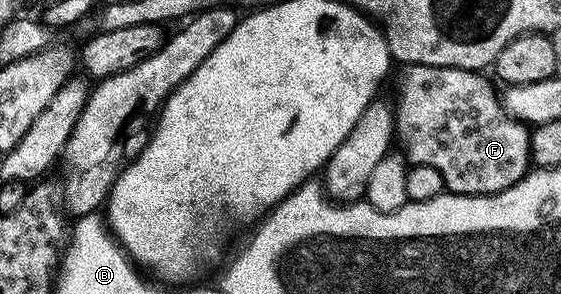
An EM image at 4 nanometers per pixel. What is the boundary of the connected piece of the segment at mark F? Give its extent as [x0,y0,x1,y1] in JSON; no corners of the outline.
[396,67,532,195]

